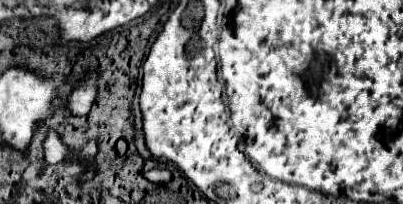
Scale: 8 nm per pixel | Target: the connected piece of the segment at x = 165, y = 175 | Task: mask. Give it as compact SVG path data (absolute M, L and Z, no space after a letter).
M161 168L149 170L147 172L147 180L153 182L153 184L167 184L171 180L171 172L169 170L161 170Z

